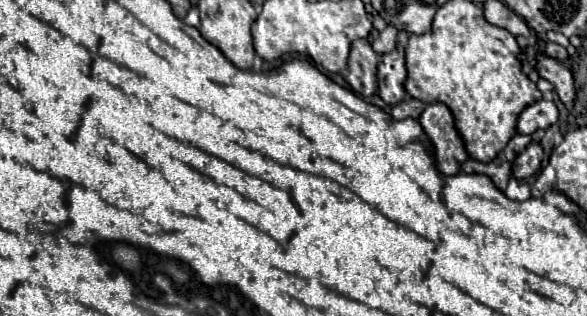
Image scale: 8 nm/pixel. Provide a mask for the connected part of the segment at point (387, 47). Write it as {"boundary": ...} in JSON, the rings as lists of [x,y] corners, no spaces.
{"boundary":[[[386,26],[382,32],[378,32],[378,36],[374,36],[372,40],[372,48],[376,54],[388,54],[394,50],[396,46],[396,36],[398,36],[398,30],[394,26]]]}

